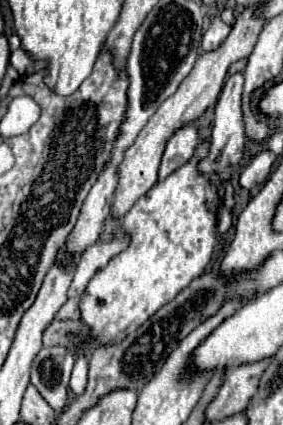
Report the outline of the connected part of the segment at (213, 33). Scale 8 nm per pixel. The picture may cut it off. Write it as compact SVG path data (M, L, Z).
M219 16L211 18L211 24L209 24L207 32L203 34L203 42L201 42L203 52L217 50L221 46L221 42L229 36L229 32L231 32L231 26L227 26Z

